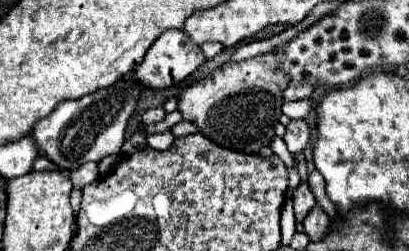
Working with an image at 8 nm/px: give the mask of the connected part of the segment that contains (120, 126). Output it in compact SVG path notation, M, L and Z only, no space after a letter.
M128 75L92 95L60 103L48 117L34 125L30 135L36 139L40 153L64 171L78 169L88 161L100 161L102 157L120 153L128 119L136 111L142 91L144 87L132 75Z

